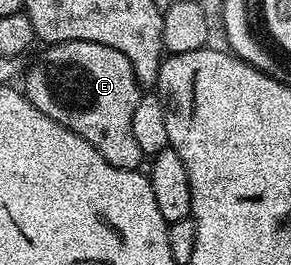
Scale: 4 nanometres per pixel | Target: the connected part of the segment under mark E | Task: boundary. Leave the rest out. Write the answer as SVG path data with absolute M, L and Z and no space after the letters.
M75 40L74 42L58 42L50 45L49 50L33 67L26 69L23 74L23 93L31 104L35 104L35 108L39 108L39 112L43 112L43 116L51 116L51 120L55 120L55 124L63 124L63 128L67 128L71 132L75 132L79 136L83 136L83 140L87 140L87 144L91 144L95 148L95 152L99 152L99 156L103 156L103 160L107 160L107 164L111 164L115 168L123 168L124 170L138 169L142 164L143 155L139 148L139 143L135 141L135 131L131 129L133 117L135 117L135 104L139 104L143 90L139 85L135 72L131 68L131 60L127 60L127 56L123 56L123 52L115 52L115 48L107 48L107 44L99 44L98 42L88 42L87 40Z

